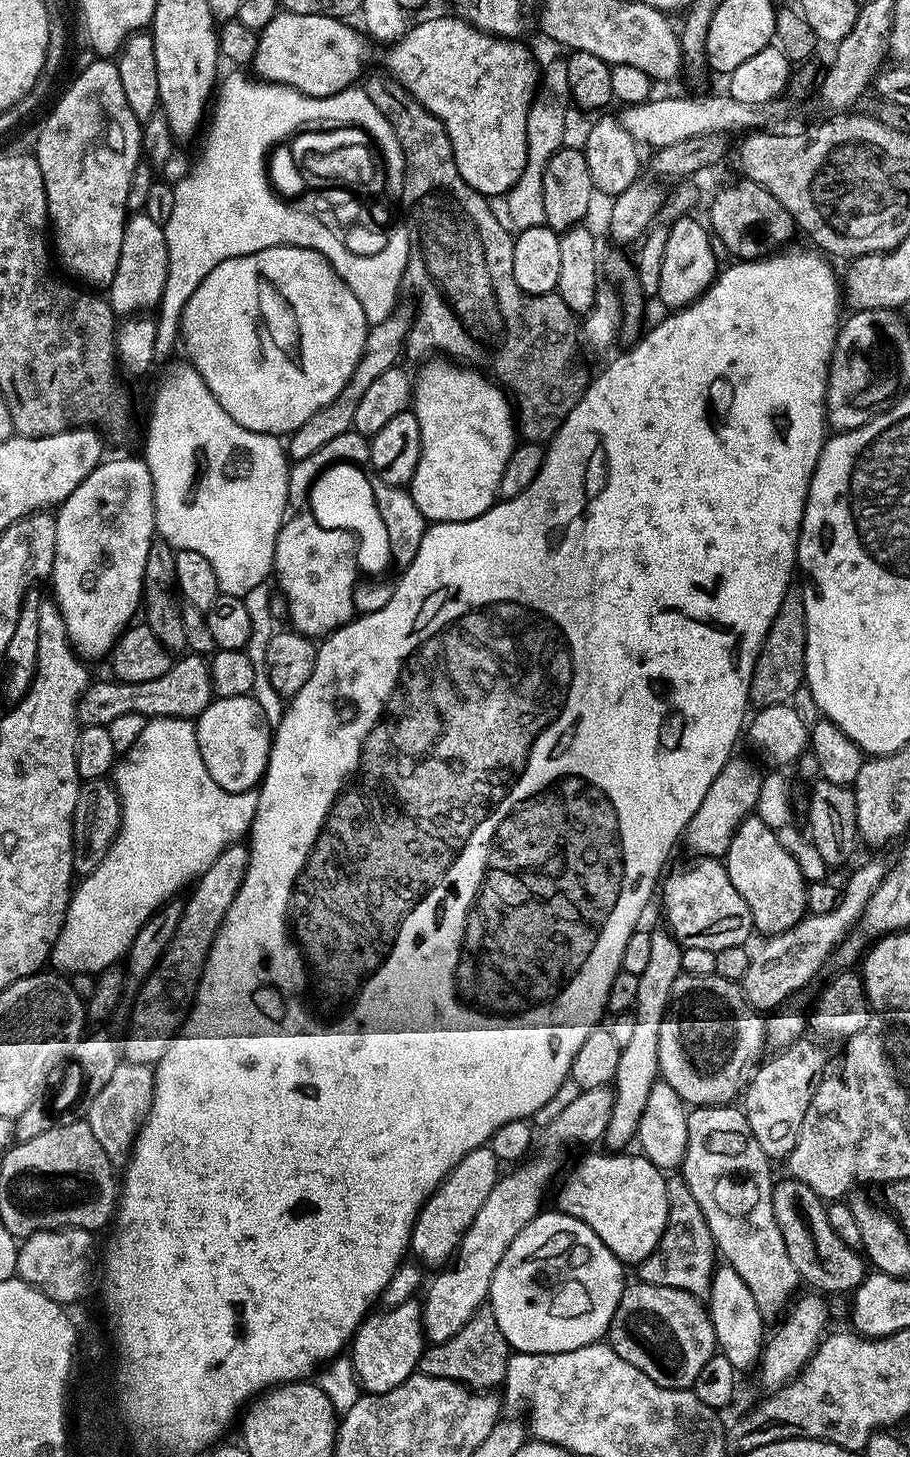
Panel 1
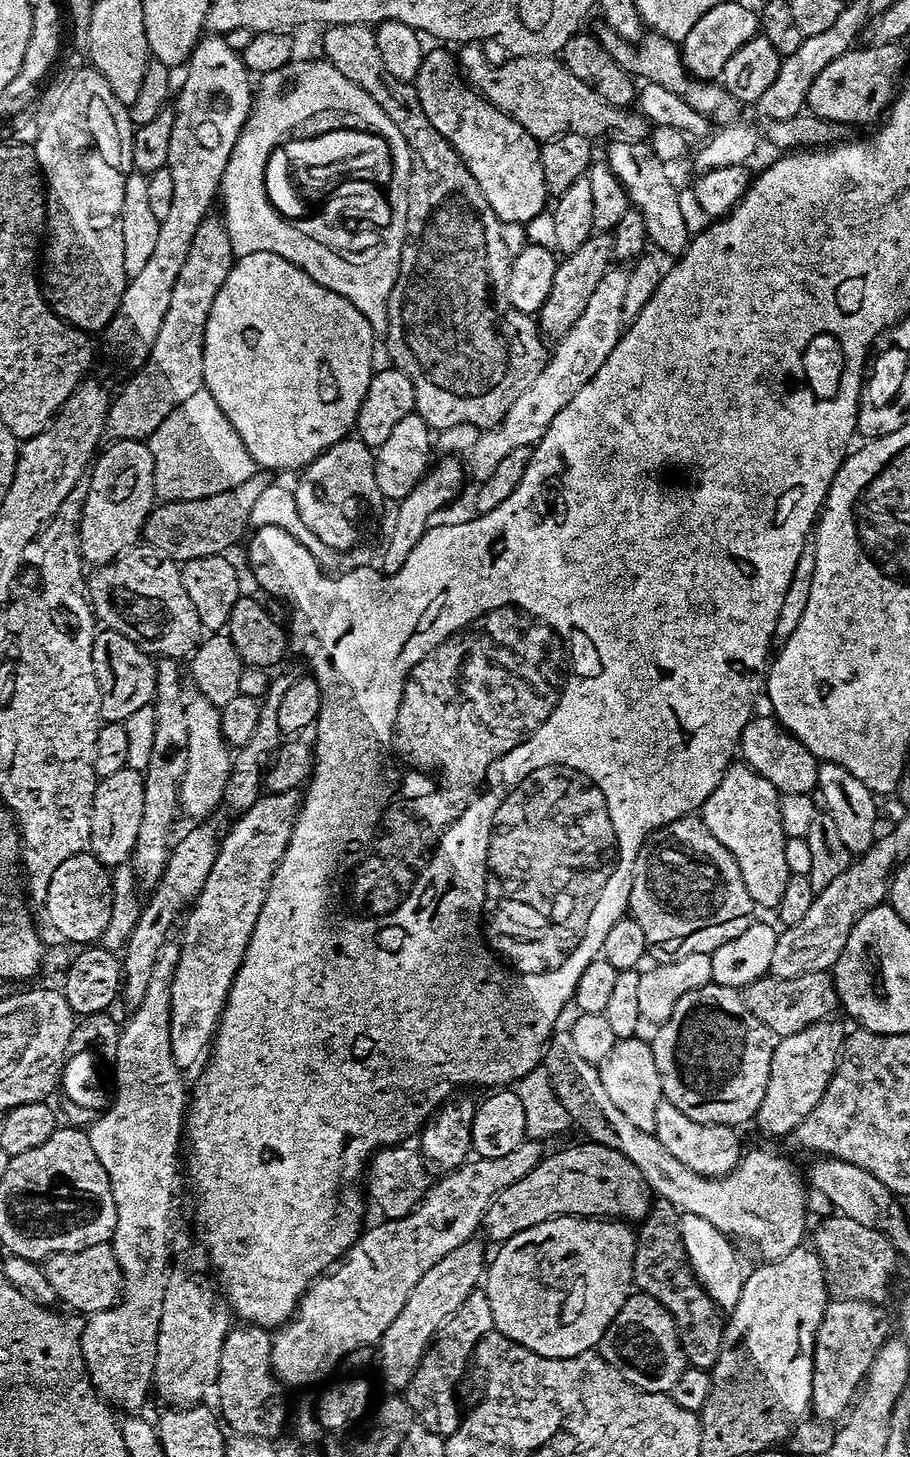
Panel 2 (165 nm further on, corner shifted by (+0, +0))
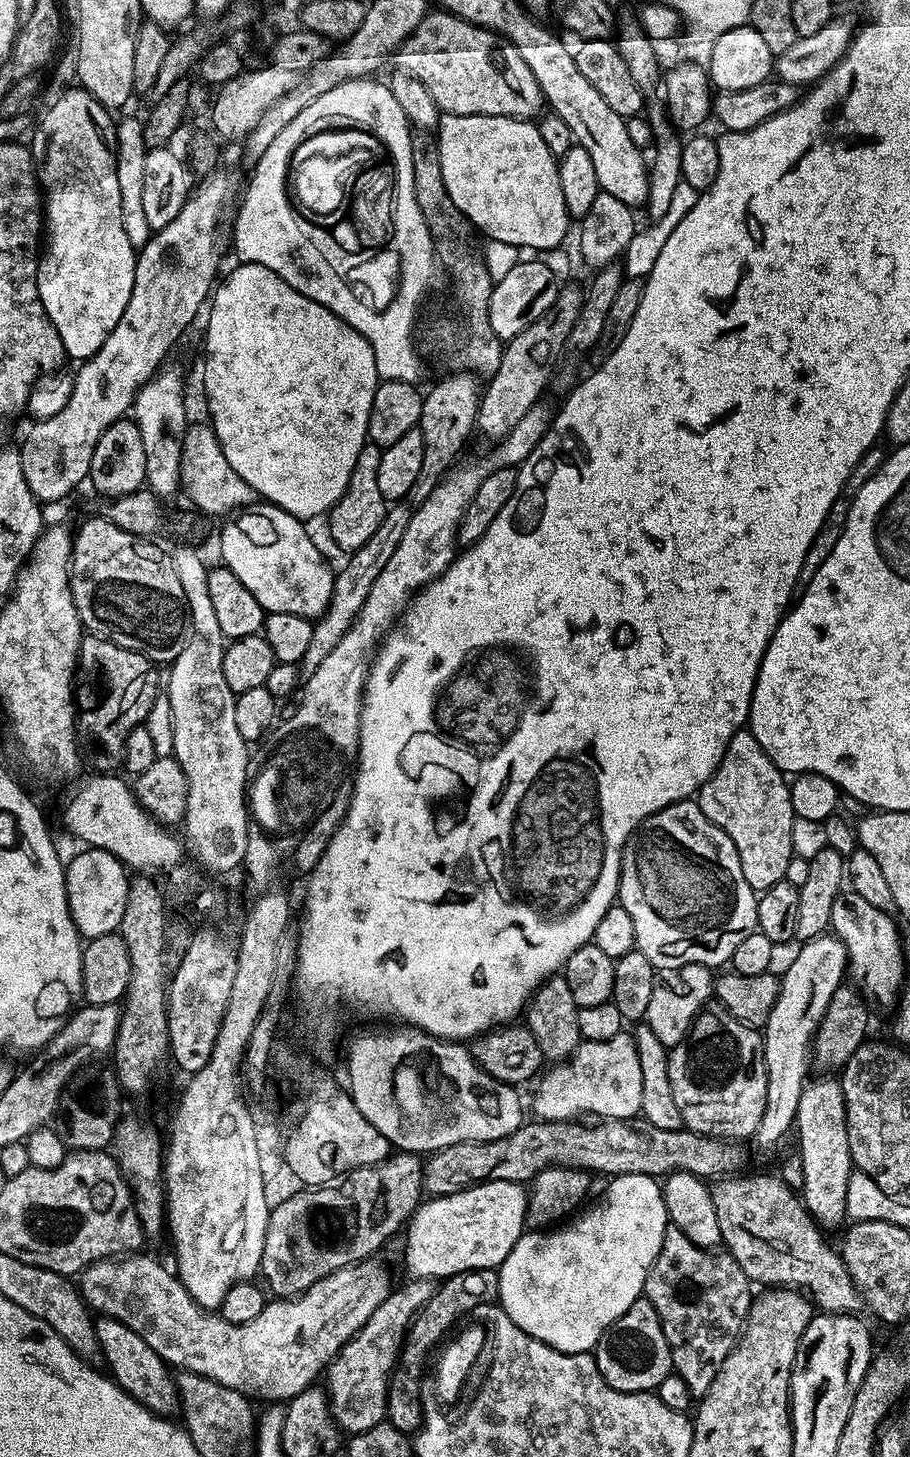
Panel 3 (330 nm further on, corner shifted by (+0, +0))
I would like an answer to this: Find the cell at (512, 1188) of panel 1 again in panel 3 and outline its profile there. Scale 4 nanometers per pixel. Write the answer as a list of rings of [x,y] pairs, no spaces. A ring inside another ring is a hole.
[[[412,1278],[407,1282],[409,1284],[405,1288],[400,1288],[397,1292],[396,1289],[389,1291],[388,1296],[382,1302],[382,1306],[378,1306],[378,1310],[374,1310],[374,1314],[364,1323],[363,1328],[331,1360],[326,1369],[326,1380],[328,1376],[326,1391],[330,1415],[336,1420],[337,1428],[343,1430],[345,1433],[366,1432],[371,1427],[378,1426],[379,1423],[386,1420],[388,1414],[388,1377],[392,1375],[392,1369],[396,1366],[400,1349],[408,1331],[408,1325],[412,1323],[416,1313],[419,1312],[421,1306],[426,1303],[434,1291],[432,1280]]]

